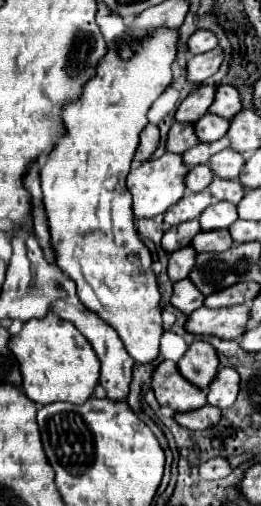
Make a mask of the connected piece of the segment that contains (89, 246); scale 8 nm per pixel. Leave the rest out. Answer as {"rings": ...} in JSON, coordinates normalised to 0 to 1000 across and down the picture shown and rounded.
{"rings":[[[602,57],[594,65],[579,65],[571,73],[540,77],[525,89],[525,105],[502,121],[471,121],[448,109],[448,93],[425,93],[410,113],[395,113],[395,121],[379,125],[379,144],[333,164],[333,176],[318,176],[318,192],[303,192],[303,200],[280,200],[272,208],[249,208],[241,215],[241,239],[257,251],[257,267],[241,271],[241,279],[218,287],[211,298],[195,298],[149,338],[149,358],[157,358],[157,377],[165,377],[165,413],[172,413],[172,429],[180,429],[180,449],[195,460],[195,488],[211,496],[211,520],[226,524],[226,532],[241,532],[241,540],[257,540],[257,547],[272,547],[295,563],[295,579],[303,591],[318,595],[318,603],[349,615],[364,615],[379,626],[395,626],[395,634],[410,634],[464,666],[464,674],[479,678],[487,698],[525,713],[525,717],[563,717],[586,713],[609,702],[609,670],[625,662],[625,638],[617,638],[617,615],[609,615],[609,595],[617,595],[617,579],[609,579],[609,563],[602,563],[602,547],[579,536],[579,500],[571,492],[540,480],[517,445],[510,445],[510,421],[502,421],[502,381],[479,370],[479,350],[502,334],[502,318],[517,306],[517,294],[533,287],[533,263],[548,259],[548,251],[571,243],[563,239],[563,219],[586,208],[586,200],[648,172],[663,144],[655,144],[655,125],[670,121],[670,105],[678,105],[678,61],[663,57]]]}

